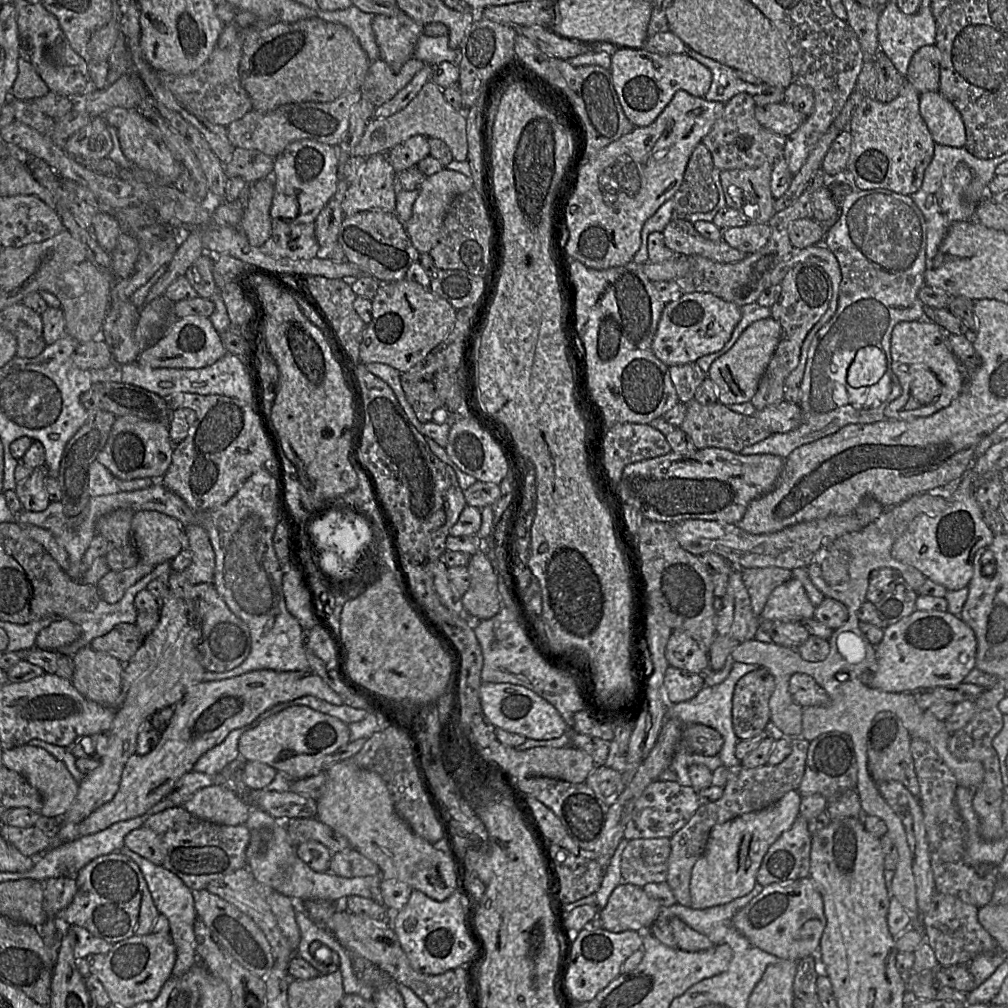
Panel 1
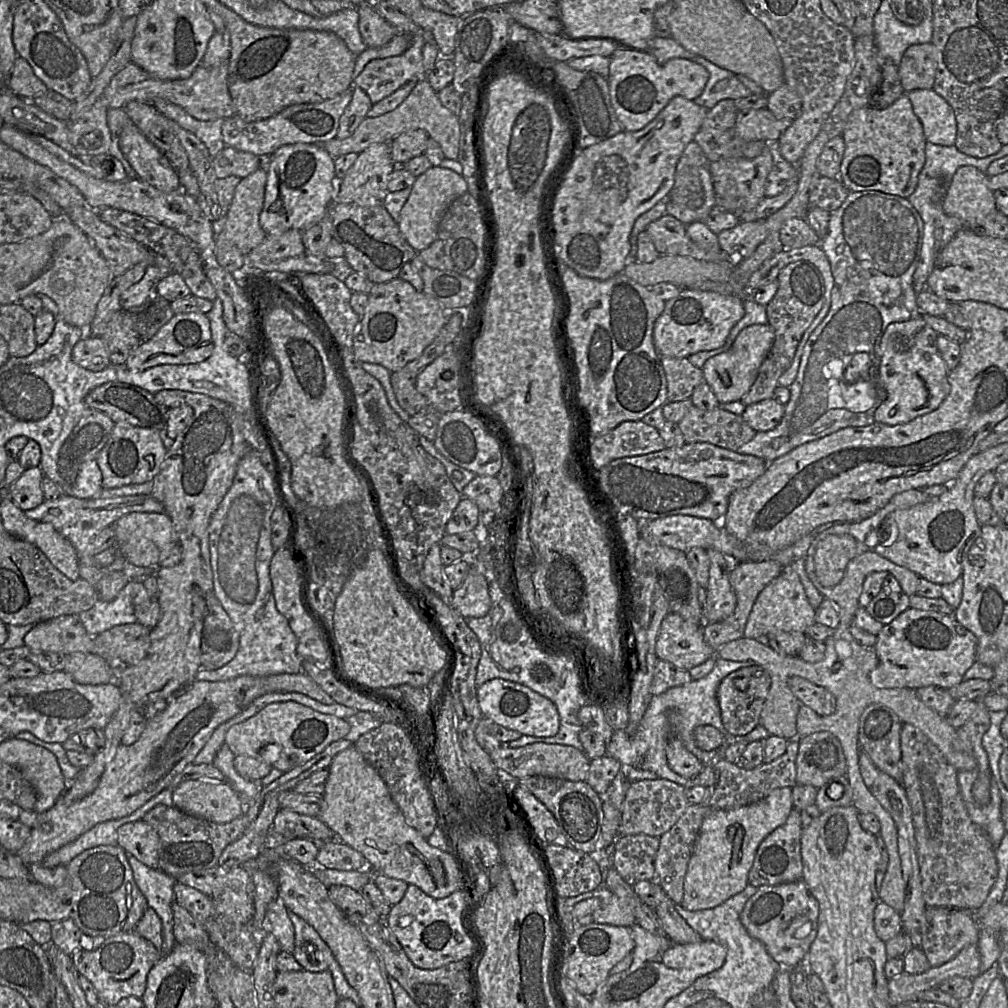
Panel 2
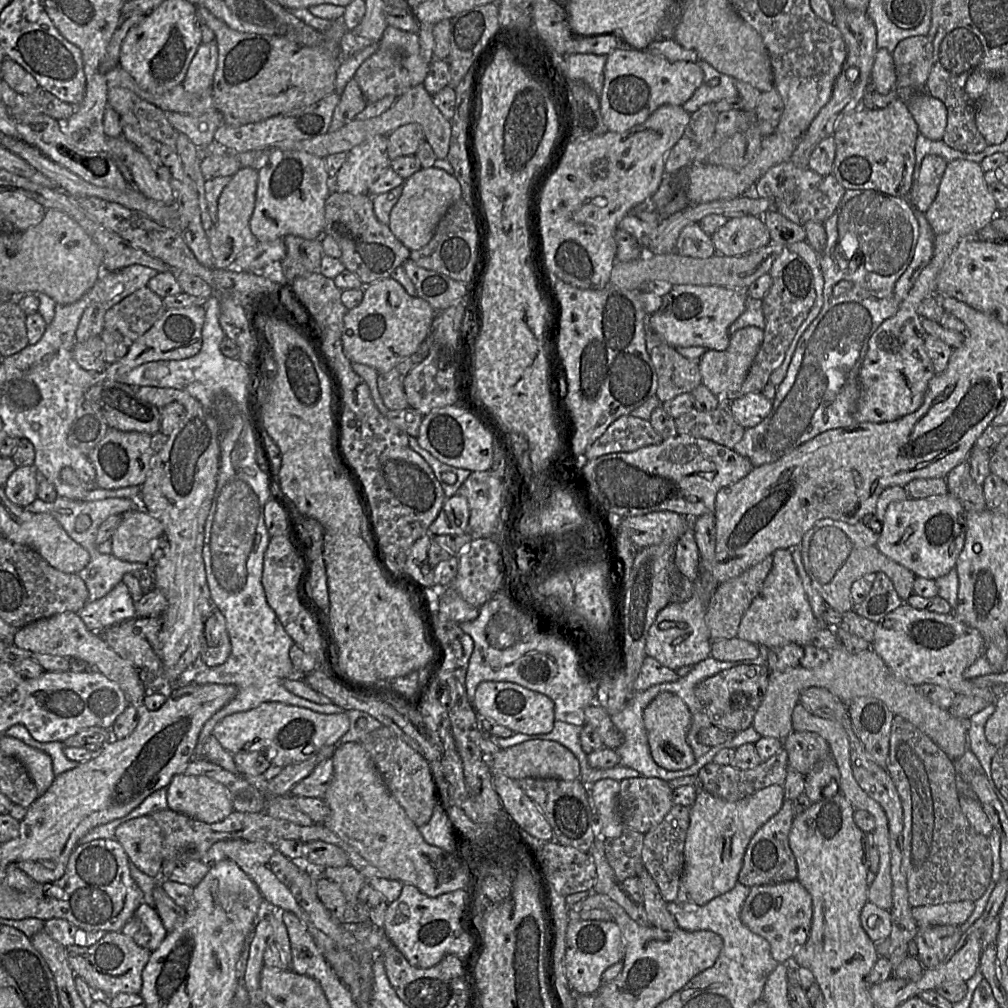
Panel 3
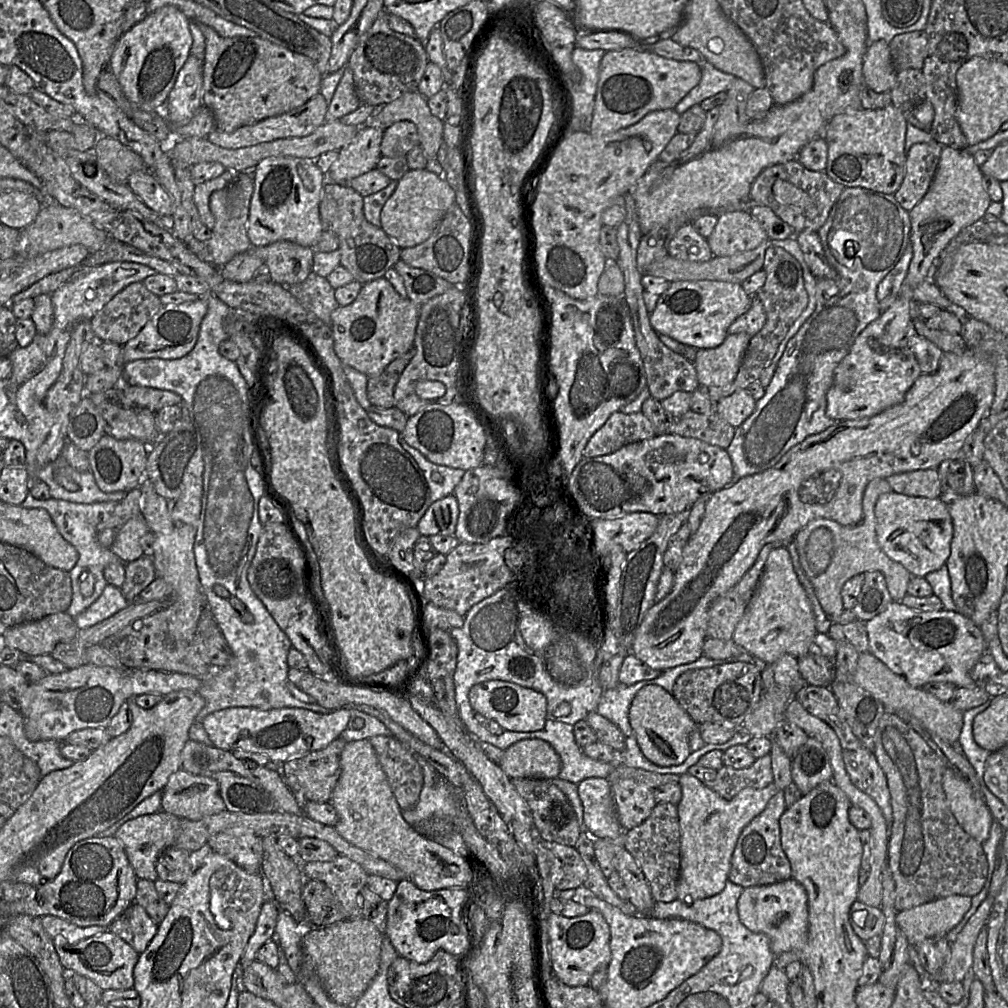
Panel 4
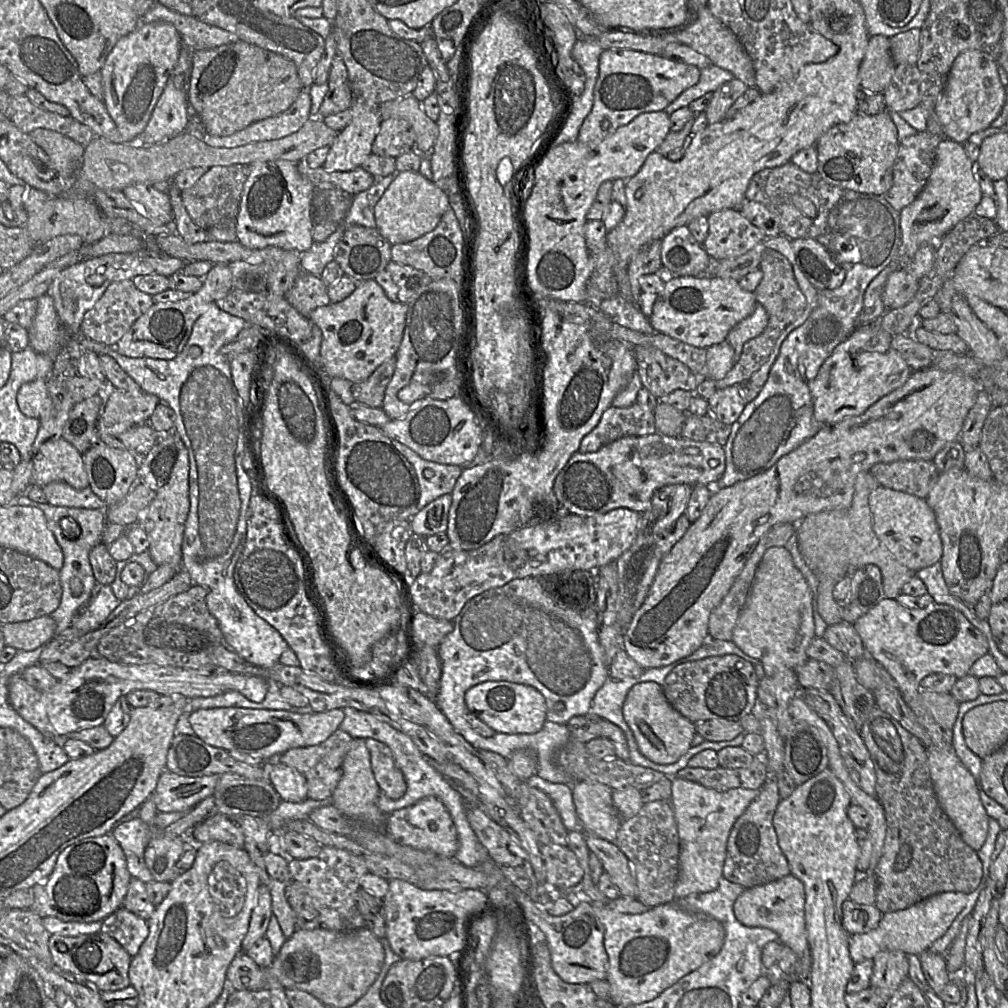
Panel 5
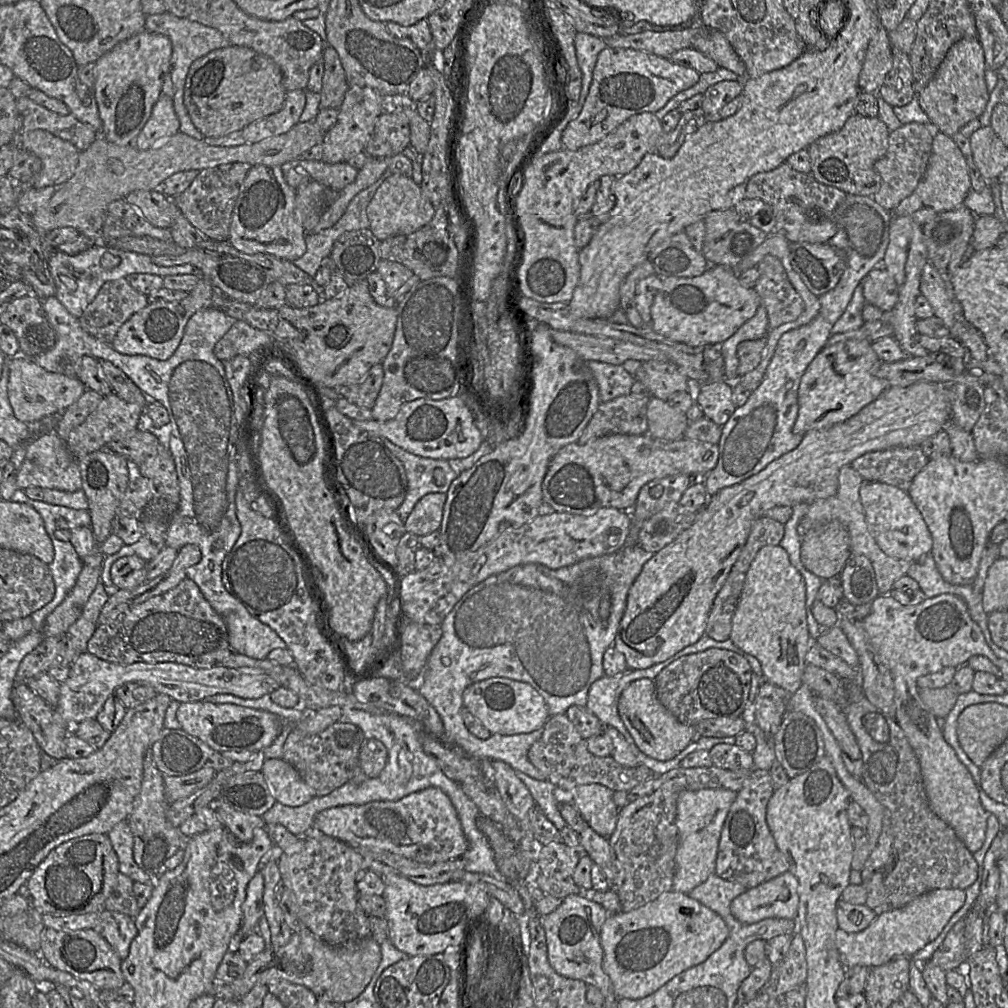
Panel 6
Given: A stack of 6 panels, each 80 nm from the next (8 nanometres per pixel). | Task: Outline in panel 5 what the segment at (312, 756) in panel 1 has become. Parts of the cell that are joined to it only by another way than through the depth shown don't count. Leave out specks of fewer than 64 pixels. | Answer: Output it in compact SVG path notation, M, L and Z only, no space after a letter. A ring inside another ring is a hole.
M240 707L197 709L188 713L188 721L194 734L207 744L227 752L236 751L263 760L292 748L322 743L340 727L344 717L344 710L341 708L312 714Z

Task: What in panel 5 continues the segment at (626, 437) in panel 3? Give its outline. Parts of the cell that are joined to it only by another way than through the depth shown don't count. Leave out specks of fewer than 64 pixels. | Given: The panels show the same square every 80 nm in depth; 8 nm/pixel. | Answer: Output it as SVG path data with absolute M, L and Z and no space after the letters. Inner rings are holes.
M637 402L620 408L611 405L597 426L581 440L579 451L595 452L602 446L626 436L644 436L657 432L654 413Z

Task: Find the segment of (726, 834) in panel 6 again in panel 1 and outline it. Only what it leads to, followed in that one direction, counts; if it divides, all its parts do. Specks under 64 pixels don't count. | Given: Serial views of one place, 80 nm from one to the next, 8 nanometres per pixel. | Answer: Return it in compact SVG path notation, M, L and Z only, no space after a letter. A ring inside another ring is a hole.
M800 814L763 857L756 875L757 883L765 887L808 877L811 841L808 821Z

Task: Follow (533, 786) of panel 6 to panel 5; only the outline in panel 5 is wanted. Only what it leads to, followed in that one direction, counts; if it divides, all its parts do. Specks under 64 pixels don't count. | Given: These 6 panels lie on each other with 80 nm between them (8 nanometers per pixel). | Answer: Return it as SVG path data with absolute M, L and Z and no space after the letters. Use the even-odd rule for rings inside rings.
M538 775L529 777L526 782L530 786L544 791L552 799L568 831L581 828L573 799L573 786L564 783L552 783Z

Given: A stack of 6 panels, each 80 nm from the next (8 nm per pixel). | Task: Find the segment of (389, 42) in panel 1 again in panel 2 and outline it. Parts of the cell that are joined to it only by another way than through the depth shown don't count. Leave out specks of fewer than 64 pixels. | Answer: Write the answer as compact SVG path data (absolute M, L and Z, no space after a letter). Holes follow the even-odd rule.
M372 2L360 3L355 7L359 14L359 32L368 47L383 46L400 33L374 10Z

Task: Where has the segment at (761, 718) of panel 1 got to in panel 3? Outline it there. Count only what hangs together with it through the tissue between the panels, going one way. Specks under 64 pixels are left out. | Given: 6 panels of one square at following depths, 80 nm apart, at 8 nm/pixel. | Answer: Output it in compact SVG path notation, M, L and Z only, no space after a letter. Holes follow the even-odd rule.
M738 665L723 670L698 683L695 695L712 725L736 733L752 726L754 716L764 698L769 684L766 665Z

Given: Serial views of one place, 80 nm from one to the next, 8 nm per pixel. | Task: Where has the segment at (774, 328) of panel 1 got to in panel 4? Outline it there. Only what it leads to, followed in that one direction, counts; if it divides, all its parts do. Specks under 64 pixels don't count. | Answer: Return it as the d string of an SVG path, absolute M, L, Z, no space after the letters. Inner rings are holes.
M744 332L729 334L718 347L698 350L693 363L700 387L726 387L730 385L737 376L750 339L751 337Z

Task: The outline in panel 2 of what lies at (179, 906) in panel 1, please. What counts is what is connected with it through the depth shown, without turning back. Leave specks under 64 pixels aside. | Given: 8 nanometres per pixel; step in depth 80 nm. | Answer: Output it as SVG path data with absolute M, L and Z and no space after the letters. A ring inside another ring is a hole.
M126 852L133 871L134 880L145 896L149 907L153 908L162 920L162 951L168 954L177 944L173 932L173 910L175 901L174 885L176 880L161 869L150 868L135 856Z

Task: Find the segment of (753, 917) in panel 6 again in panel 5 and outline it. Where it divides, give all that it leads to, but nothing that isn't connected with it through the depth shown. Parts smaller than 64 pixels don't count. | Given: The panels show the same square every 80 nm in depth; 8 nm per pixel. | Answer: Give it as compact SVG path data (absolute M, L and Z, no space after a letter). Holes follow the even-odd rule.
M789 874L779 880L745 889L736 899L733 912L746 927L763 927L776 932L779 941L797 955L796 979L793 980L810 985L811 951L805 924L805 890L798 878Z

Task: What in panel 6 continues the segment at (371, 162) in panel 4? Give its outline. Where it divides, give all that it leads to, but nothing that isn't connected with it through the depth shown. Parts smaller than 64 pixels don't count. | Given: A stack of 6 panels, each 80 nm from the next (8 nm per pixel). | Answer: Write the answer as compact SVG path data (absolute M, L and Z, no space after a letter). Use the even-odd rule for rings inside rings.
M349 86L344 101L338 109L336 124L325 134L322 161L327 164L347 163L352 157L363 153L382 114L382 97L369 87Z

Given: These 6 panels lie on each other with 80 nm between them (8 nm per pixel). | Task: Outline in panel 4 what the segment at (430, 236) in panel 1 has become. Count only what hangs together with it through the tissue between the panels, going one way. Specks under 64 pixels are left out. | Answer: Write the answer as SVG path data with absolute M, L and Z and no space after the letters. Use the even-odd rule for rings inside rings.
M426 169L409 170L398 181L394 193L384 204L380 214L380 228L401 249L417 246L431 236L454 203L455 192L443 176Z

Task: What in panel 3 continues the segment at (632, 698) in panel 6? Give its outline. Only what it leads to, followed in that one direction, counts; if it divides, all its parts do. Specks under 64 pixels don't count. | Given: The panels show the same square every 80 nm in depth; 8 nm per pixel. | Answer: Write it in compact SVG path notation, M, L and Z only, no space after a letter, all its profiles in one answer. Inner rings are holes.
M670 692L658 694L644 709L644 725L654 761L667 770L684 770L692 766L696 757L687 742L692 715L680 697Z

